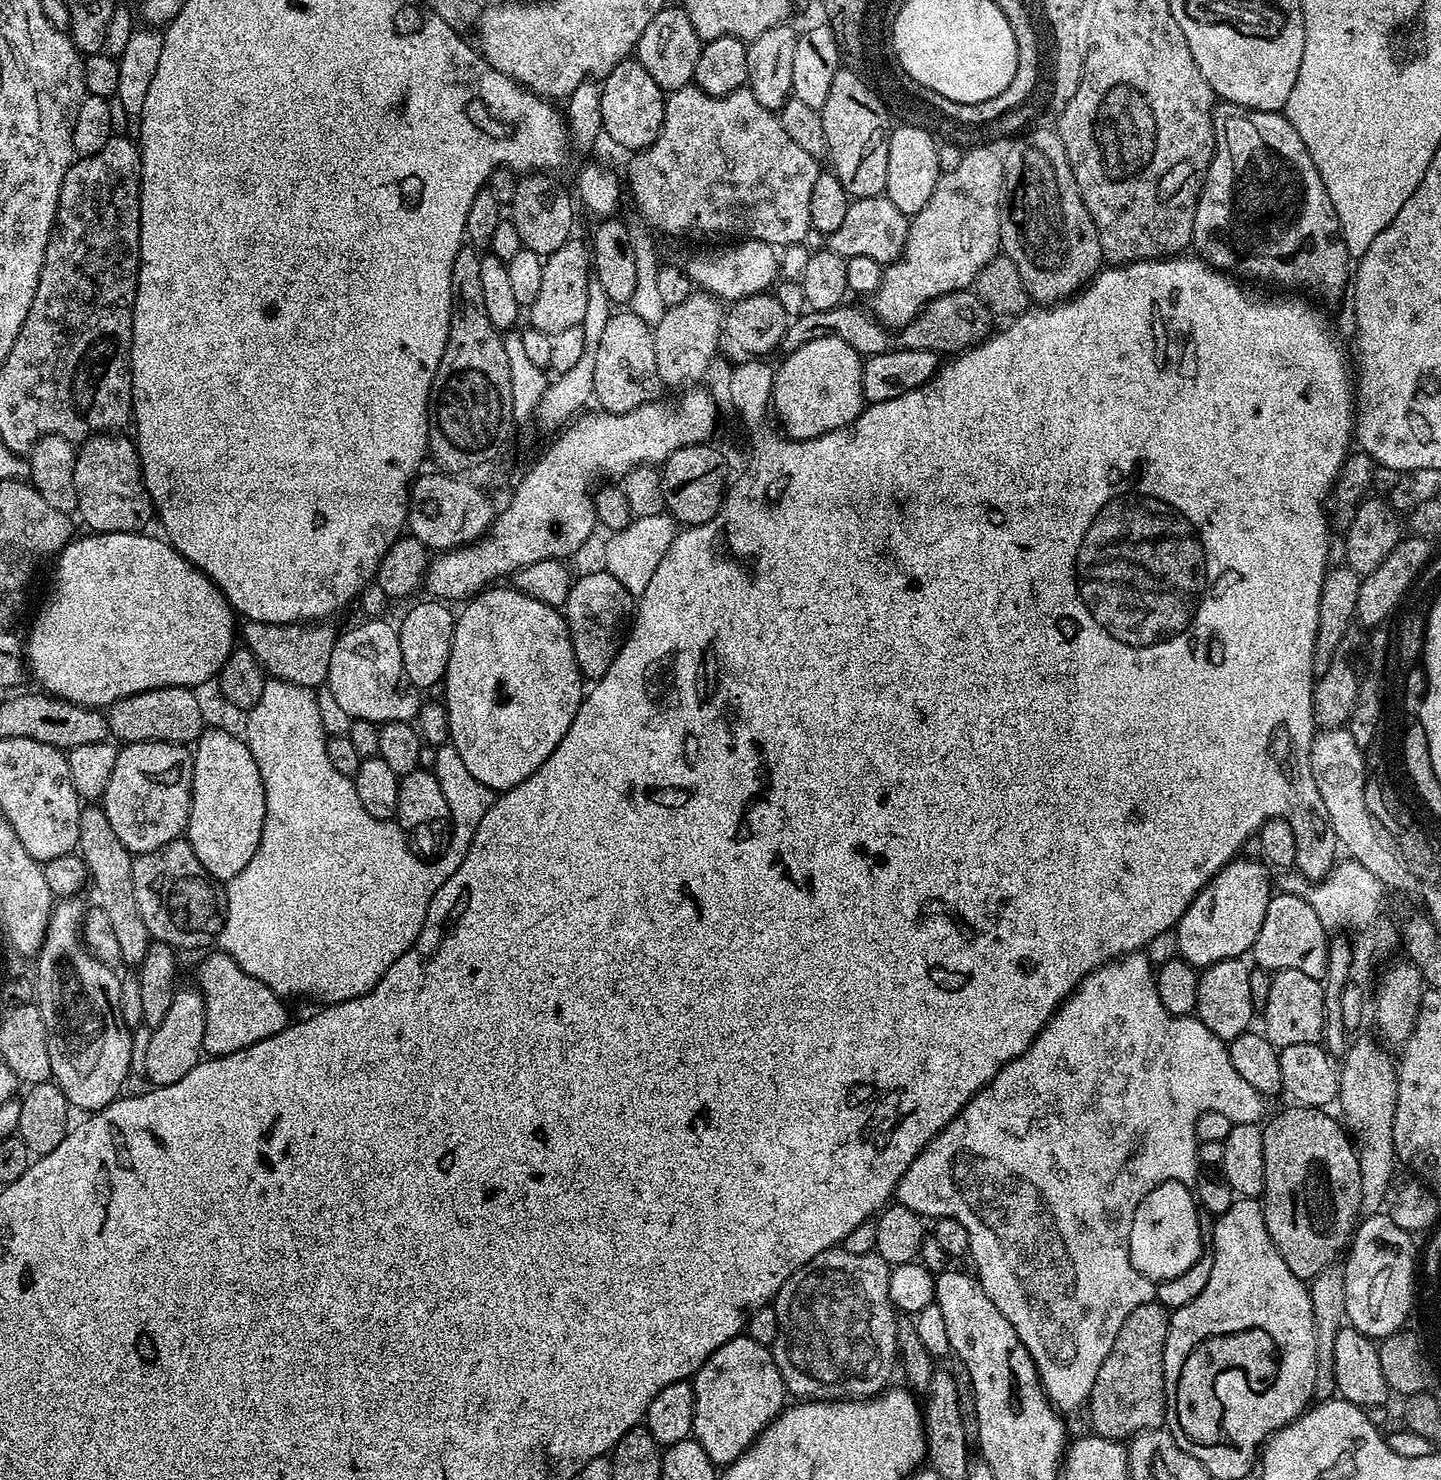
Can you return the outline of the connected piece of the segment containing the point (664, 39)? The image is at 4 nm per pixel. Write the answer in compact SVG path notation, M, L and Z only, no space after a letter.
M666 6L658 14L654 14L650 26L642 30L642 38L638 38L634 49L635 60L658 82L665 93L676 92L680 88L689 87L693 83L694 66L698 66L698 54L702 47L700 35L694 30L690 18L683 7Z

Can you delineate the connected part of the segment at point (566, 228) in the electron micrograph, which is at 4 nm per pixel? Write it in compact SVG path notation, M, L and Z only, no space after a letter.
M533 172L519 177L516 193L510 205L510 219L518 226L518 238L523 247L547 258L554 254L573 235L572 200L568 192L548 172Z

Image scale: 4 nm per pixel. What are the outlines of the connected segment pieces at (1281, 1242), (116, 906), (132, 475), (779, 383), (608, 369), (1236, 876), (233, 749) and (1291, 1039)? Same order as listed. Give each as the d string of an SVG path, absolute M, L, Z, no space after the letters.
M1291 1107L1278 1113L1272 1121L1269 1119L1262 1128L1262 1154L1266 1162L1262 1207L1266 1230L1278 1254L1282 1254L1282 1262L1290 1266L1290 1271L1297 1278L1310 1282L1339 1257L1336 1256L1339 1252L1341 1255L1347 1249L1358 1227L1362 1216L1362 1174L1360 1157L1353 1141L1337 1117L1336 1121L1334 1117L1327 1116L1327 1111L1319 1108Z
M81 807L76 847L78 854L84 859L84 865L88 867L91 887L96 887L95 903L107 915L114 930L121 954L120 964L138 966L142 958L146 958L146 950L152 944L153 938L146 930L146 922L142 922L142 914L134 898L133 853L126 846L122 846L118 834L114 834L110 818L106 818L103 807Z
M93 434L79 445L76 453L76 461L74 462L74 490L78 490L78 506L76 512L81 516L86 523L89 524L93 533L98 532L144 532L147 529L147 524L154 520L154 509L152 506L152 499L148 497L148 491L144 485L144 475L140 469L140 455L136 452L136 445L131 439L128 440L124 434Z
M833 336L812 339L783 358L773 373L771 403L789 439L820 437L861 415L866 404L862 386L864 360L848 342Z
M630 310L611 313L599 341L594 367L594 400L603 411L626 414L643 404L653 403L662 391L658 362L654 358L653 325L642 322Z
M1247 858L1234 859L1218 870L1176 923L1179 959L1203 970L1214 962L1235 960L1251 953L1254 938L1262 930L1262 918L1266 918L1266 906L1274 895L1274 880L1271 875L1268 877L1268 872L1267 863Z
M205 727L204 733L194 741L192 757L192 809L186 839L194 854L198 854L198 862L202 862L210 875L221 882L233 880L238 870L243 870L246 862L254 858L266 818L266 794L258 762L254 762L254 754L250 754L247 743L237 733L236 736L224 728Z
M1282 970L1270 982L1270 998L1262 1010L1262 1031L1278 1050L1298 1046L1298 1042L1320 1044L1324 1034L1324 986L1321 981L1302 974L1302 970Z

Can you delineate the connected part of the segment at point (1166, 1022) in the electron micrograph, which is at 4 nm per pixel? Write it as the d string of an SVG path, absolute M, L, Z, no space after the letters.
M1143 951L1131 952L1129 956L1103 964L1084 977L1076 991L1048 1019L1048 1025L1038 1033L1030 1047L1009 1064L1004 1064L994 1079L918 1153L906 1174L902 1174L894 1200L917 1212L921 1218L949 1216L966 1226L966 1234L970 1234L970 1260L976 1263L974 1272L982 1290L986 1290L986 1298L1002 1310L1002 1318L1014 1326L1018 1338L1026 1350L1030 1350L1030 1358L1034 1358L1040 1384L1048 1399L1061 1413L1069 1414L1075 1408L1083 1409L1087 1405L1094 1390L1094 1378L1098 1378L1098 1370L1102 1370L1102 1362L1106 1362L1106 1354L1110 1354L1110 1346L1114 1346L1114 1338L1118 1338L1122 1322L1126 1322L1138 1306L1156 1300L1156 1284L1131 1265L1128 1253L1128 1232L1136 1205L1148 1192L1167 1180L1195 1185L1198 1175L1196 1123L1202 1114L1226 1114L1233 1124L1260 1124L1265 1119L1264 1102L1266 1096L1234 1070L1225 1041L1206 1030L1195 1015L1175 1016L1162 1006L1162 998L1158 998L1156 989L1154 965Z

